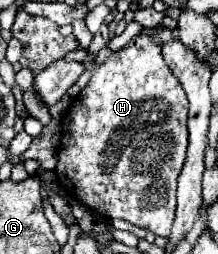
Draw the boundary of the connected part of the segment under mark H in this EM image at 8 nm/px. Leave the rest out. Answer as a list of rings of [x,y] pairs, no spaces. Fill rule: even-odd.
[[[135,36],[93,72],[61,120],[61,144],[55,168],[59,186],[103,218],[121,218],[167,238],[175,220],[177,178],[187,150],[187,114],[185,90],[181,90],[181,84],[165,64],[159,42]]]

